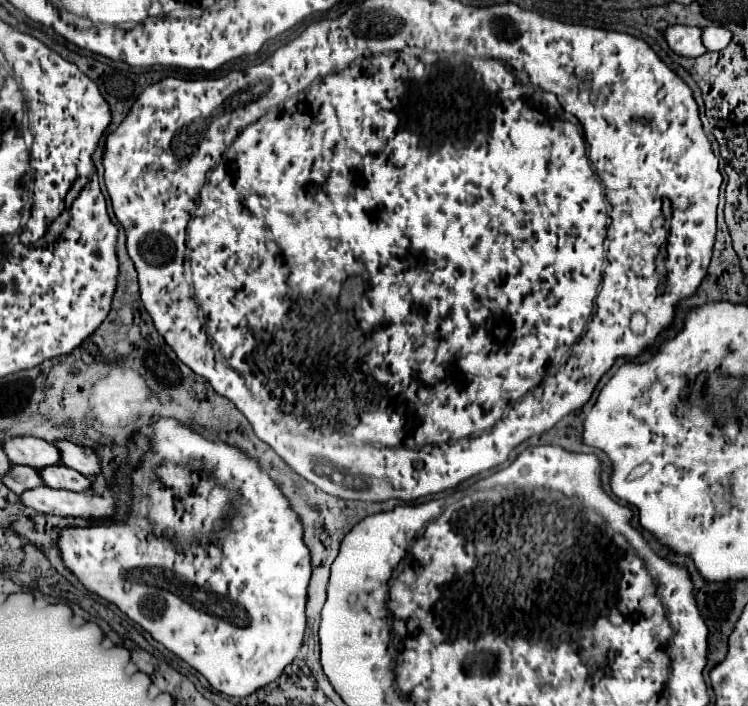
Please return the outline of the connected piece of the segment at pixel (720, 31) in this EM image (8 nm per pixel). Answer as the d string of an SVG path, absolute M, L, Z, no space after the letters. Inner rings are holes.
M706 27L704 45L708 51L722 51L732 41L732 31L726 27Z

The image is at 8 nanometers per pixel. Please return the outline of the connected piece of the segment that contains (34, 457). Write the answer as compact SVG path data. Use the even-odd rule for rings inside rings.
M14 437L4 443L4 451L16 465L28 465L34 469L62 465L60 449L38 437Z

